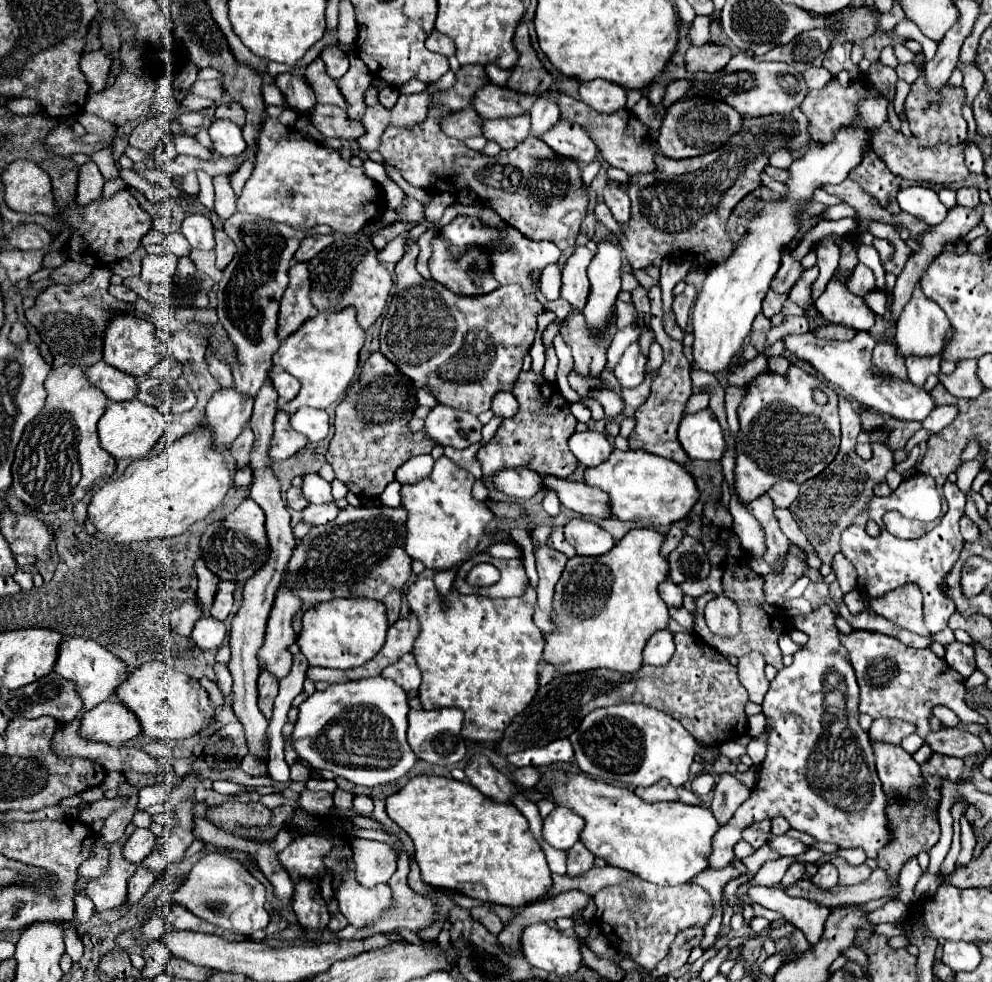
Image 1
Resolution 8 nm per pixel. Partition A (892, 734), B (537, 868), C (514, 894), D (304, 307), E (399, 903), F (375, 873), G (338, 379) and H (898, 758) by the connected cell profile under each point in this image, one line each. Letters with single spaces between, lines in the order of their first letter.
A
B C
D
E
F
G
H

